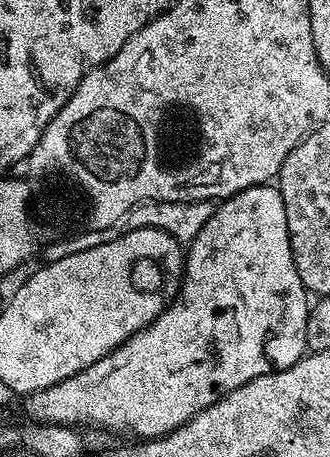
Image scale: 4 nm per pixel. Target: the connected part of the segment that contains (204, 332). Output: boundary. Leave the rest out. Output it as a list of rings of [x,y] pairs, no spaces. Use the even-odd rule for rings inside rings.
[[[257,184],[234,196],[228,196],[215,207],[208,222],[204,222],[204,230],[196,234],[184,252],[184,275],[180,285],[180,295],[171,300],[165,311],[154,319],[154,323],[144,330],[128,338],[116,350],[112,350],[100,362],[92,362],[84,370],[72,374],[72,378],[64,378],[64,382],[48,386],[44,390],[25,393],[22,408],[26,416],[38,426],[82,426],[91,424],[94,428],[107,428],[110,432],[123,432],[126,436],[136,437],[139,441],[157,440],[159,436],[167,436],[180,426],[184,426],[196,414],[200,414],[208,406],[212,406],[221,396],[226,396],[232,390],[244,386],[244,382],[252,382],[252,378],[260,378],[269,372],[279,372],[290,368],[303,356],[307,355],[306,327],[311,301],[308,299],[306,288],[300,282],[300,274],[294,265],[292,250],[290,249],[290,235],[288,234],[288,218],[284,214],[284,198],[278,193],[277,187],[270,184]]]

